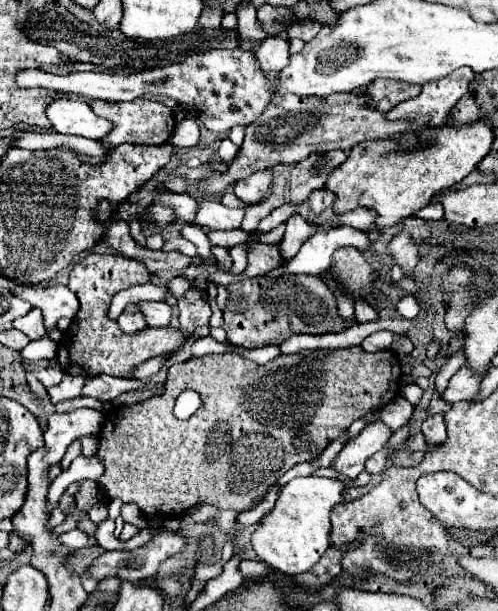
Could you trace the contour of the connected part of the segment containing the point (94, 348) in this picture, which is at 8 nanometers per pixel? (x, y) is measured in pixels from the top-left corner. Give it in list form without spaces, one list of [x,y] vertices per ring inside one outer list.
[[[87,255],[81,263],[77,263],[69,273],[69,289],[77,295],[81,309],[71,321],[69,329],[63,333],[57,349],[57,363],[69,375],[79,377],[95,377],[95,375],[113,375],[131,379],[131,371],[145,363],[151,357],[161,353],[179,351],[185,345],[185,335],[173,327],[147,327],[137,335],[125,335],[115,321],[107,317],[107,310],[113,296],[120,290],[149,283],[149,271],[141,261],[117,257],[117,255]]]

